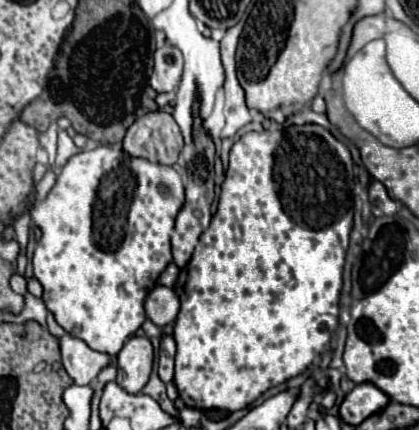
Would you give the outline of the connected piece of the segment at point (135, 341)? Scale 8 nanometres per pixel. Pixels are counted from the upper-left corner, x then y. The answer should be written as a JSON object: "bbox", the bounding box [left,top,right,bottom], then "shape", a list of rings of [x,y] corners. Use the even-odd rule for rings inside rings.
{"bbox":[116,337,154,393],"shape":[[[130,337],[116,357],[118,385],[128,393],[140,393],[148,383],[154,361],[152,343],[146,337]]]}

